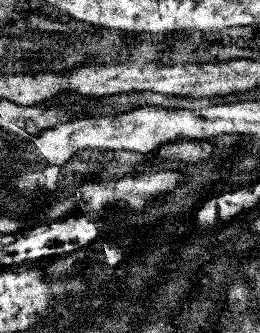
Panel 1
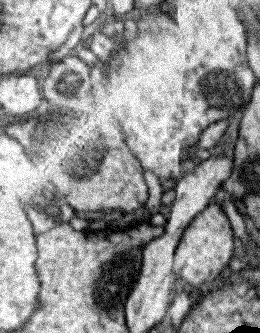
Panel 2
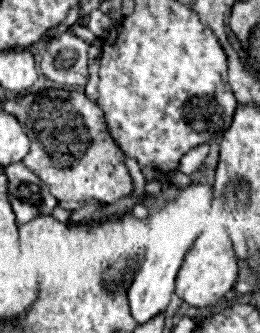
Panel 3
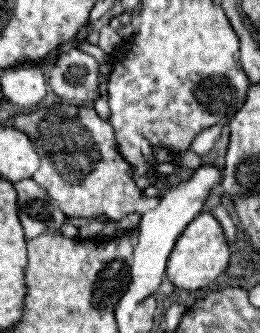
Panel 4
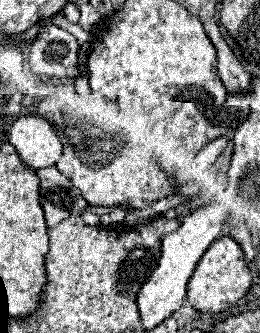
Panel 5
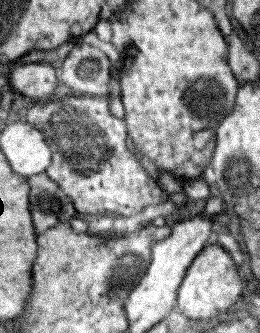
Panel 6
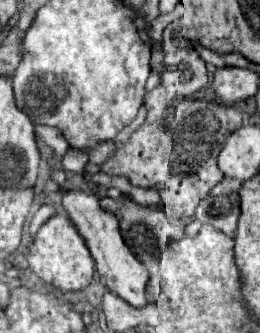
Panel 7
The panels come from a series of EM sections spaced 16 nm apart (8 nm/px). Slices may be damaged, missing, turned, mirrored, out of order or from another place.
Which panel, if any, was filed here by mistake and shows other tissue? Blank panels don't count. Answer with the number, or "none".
1

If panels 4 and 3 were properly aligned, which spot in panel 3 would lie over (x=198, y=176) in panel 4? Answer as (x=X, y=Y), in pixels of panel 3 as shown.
(x=186, y=196)

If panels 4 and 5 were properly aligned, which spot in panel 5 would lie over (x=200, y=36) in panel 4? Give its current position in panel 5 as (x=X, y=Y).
(x=178, y=48)

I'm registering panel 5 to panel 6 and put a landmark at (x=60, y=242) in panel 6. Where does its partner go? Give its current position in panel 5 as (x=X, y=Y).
(x=70, y=235)

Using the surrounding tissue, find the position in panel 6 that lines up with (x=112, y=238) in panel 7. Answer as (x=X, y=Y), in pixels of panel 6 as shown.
(x=159, y=267)

